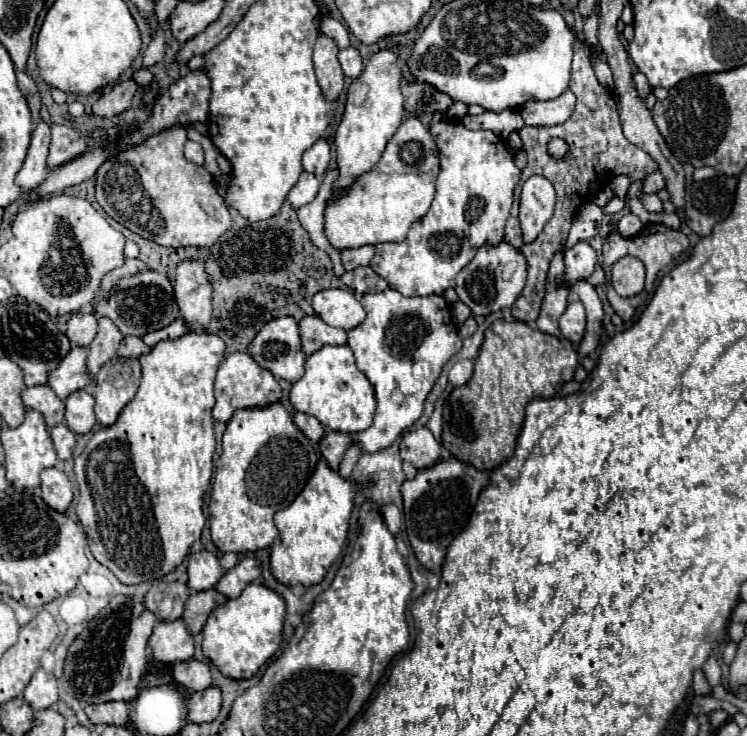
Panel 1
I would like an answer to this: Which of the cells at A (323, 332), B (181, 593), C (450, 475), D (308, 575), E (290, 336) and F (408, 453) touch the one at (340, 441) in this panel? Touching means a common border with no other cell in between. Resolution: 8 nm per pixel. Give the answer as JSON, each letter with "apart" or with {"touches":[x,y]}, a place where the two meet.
{"A":"apart","B":"apart","C":"apart","D":{"touches":[328,464]},"E":"apart","F":"apart"}

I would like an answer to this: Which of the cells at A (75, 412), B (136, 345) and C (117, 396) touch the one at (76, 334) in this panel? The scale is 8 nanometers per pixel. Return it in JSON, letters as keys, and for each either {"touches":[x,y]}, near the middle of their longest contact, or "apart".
{"A":"apart","B":"apart","C":"apart"}

